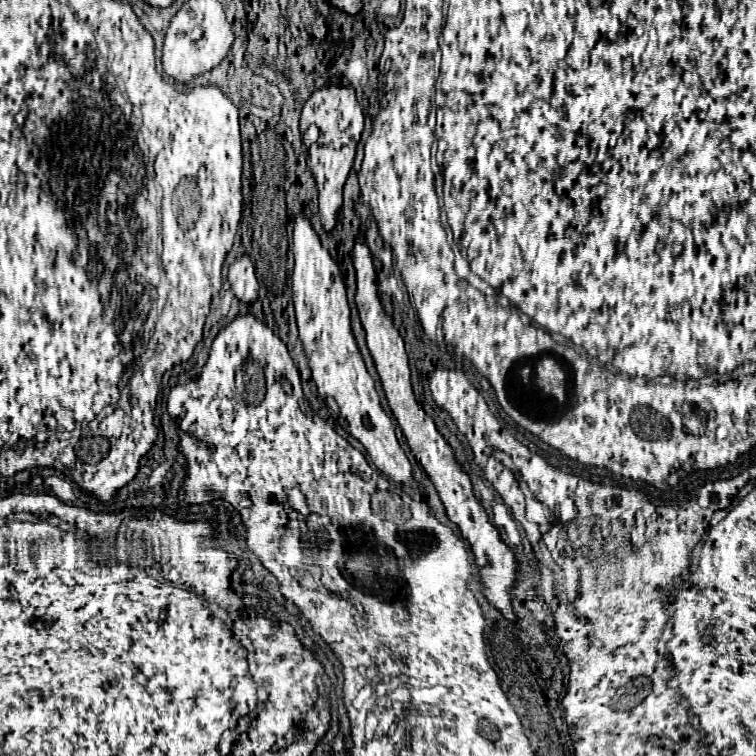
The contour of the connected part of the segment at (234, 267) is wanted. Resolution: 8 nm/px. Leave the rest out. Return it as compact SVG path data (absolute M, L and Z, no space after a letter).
M239 256L231 266L229 266L229 284L233 294L243 302L251 304L257 300L259 294L259 282L255 276L255 266L249 256Z

